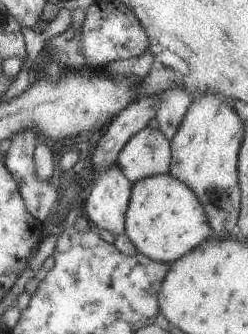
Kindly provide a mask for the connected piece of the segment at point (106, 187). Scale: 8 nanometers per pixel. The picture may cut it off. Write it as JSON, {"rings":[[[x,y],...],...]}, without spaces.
{"rings":[[[117,162],[107,171],[101,171],[85,203],[90,223],[116,236],[125,234],[125,216],[132,187]]]}

